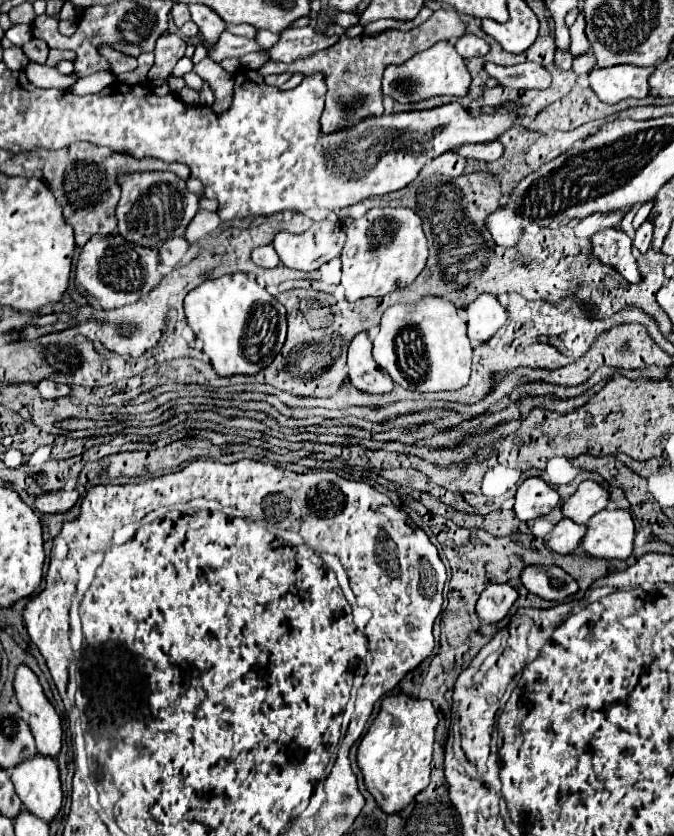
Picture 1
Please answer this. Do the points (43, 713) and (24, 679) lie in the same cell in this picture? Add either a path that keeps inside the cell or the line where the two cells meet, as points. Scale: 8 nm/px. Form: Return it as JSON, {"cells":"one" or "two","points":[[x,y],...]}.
{"cells":"one","points":[[35,696]]}

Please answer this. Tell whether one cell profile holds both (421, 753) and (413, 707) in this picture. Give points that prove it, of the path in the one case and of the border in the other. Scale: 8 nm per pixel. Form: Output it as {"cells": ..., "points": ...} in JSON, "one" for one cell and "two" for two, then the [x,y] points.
{"cells":"one","points":[[426,746]]}

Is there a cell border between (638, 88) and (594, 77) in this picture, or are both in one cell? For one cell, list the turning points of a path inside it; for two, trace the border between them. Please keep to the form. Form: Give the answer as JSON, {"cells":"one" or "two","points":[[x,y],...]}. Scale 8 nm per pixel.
{"cells":"one","points":[[617,79]]}

